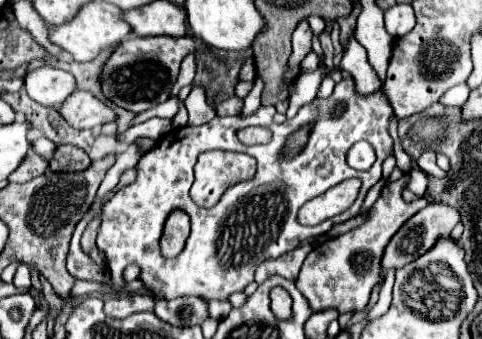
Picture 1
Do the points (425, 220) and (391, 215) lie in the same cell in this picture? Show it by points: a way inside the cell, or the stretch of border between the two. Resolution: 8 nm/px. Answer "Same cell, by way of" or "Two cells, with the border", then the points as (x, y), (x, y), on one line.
Two cells, with the border (380, 282), (380, 259), (383, 257), (388, 241), (391, 241), (391, 238), (399, 231), (399, 228), (411, 216), (426, 208), (427, 204), (430, 203)

